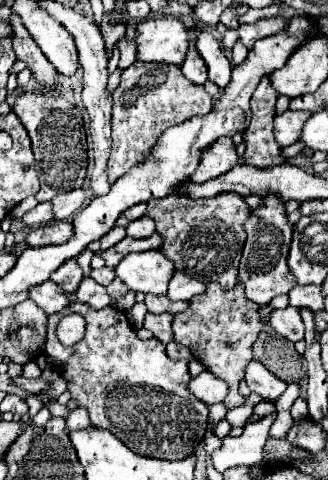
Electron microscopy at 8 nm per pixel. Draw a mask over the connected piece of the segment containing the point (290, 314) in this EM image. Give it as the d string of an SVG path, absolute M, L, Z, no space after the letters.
M287 306L285 310L273 310L269 324L271 324L283 338L287 338L287 340L291 340L291 342L303 340L305 326L303 326L303 320L301 320L301 316L299 316L299 310L293 308L293 306Z

